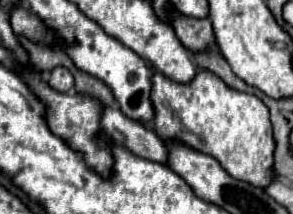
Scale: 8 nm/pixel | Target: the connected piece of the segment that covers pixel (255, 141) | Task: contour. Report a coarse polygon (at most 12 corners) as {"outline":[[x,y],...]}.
{"outline":[[200,70],[154,72],[164,140],[244,182],[274,180],[266,106]]}

